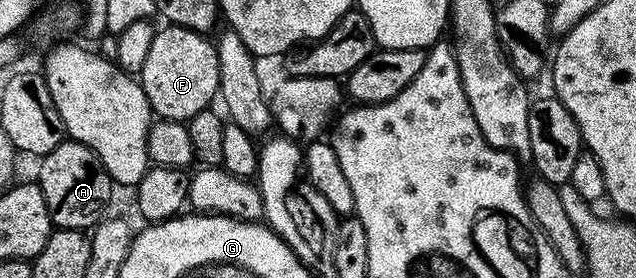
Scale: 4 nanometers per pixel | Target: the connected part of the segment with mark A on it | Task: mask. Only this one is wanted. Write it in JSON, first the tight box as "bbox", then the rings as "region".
{"bbox":[36,140,116,231],"region":[[[64,140],[60,144],[56,144],[56,148],[52,148],[52,152],[41,155],[38,166],[38,175],[36,181],[40,192],[44,192],[44,204],[48,204],[48,216],[51,223],[60,230],[81,230],[89,231],[102,221],[106,210],[110,206],[110,197],[116,191],[116,183],[110,178],[110,173],[104,168],[104,164],[100,164],[100,156],[96,156],[96,152],[92,152],[92,148],[88,148],[84,144],[73,140]]]}

